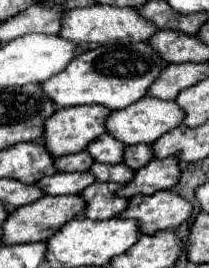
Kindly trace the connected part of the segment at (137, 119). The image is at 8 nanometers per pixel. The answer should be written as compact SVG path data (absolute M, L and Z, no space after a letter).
M144 97L126 109L114 111L106 121L106 129L126 145L154 143L160 135L180 127L184 117L176 101Z

